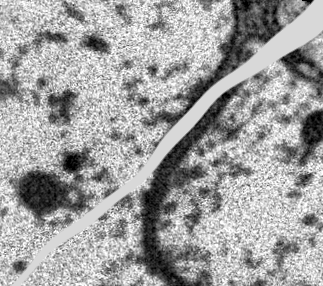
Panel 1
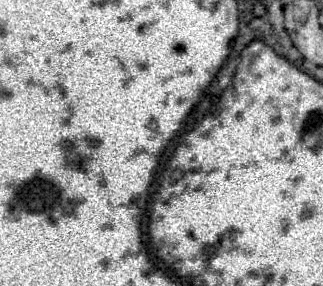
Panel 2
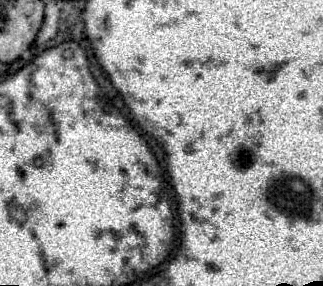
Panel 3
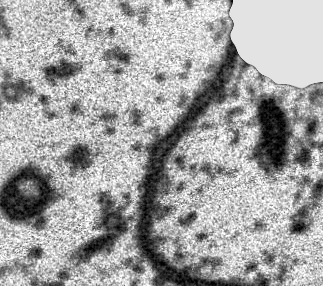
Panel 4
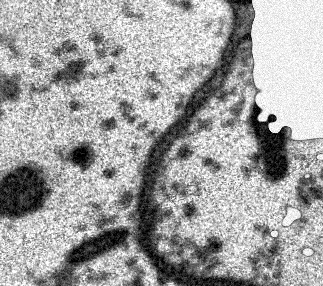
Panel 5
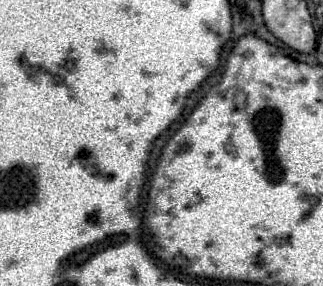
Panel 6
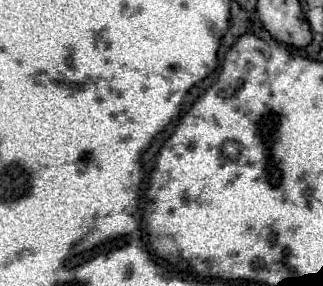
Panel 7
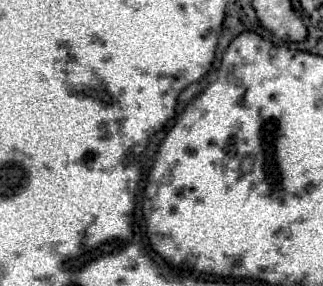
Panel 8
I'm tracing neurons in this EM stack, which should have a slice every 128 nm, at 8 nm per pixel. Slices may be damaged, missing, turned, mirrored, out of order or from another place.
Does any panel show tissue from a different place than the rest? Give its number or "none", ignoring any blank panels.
none

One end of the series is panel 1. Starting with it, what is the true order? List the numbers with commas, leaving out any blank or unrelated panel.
1, 2, 3, 4, 5, 6, 7, 8

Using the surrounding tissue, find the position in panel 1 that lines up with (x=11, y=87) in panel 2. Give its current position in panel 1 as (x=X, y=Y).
(x=7, y=82)

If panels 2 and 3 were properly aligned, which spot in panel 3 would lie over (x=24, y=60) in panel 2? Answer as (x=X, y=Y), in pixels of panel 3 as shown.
(x=298, y=60)

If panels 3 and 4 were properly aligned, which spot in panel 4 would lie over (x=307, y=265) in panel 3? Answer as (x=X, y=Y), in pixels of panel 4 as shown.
(x=15, y=265)

